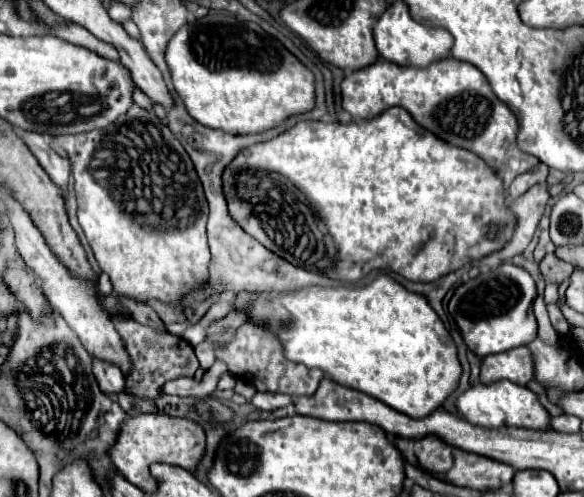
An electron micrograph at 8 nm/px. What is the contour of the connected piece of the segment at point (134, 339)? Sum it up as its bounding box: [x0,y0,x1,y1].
[113,317,199,397]

